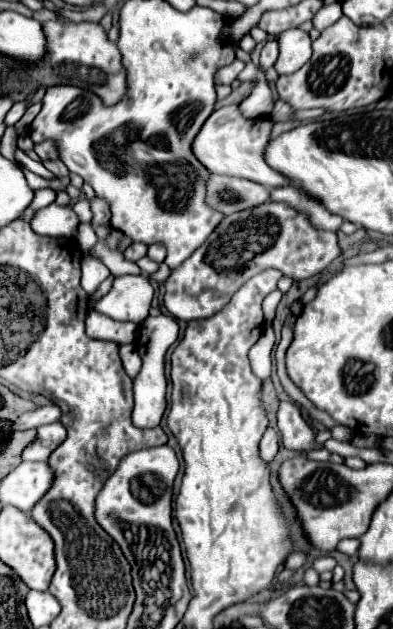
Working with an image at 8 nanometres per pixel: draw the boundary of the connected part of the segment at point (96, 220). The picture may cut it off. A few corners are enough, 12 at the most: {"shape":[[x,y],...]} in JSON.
{"shape":[[102,198],[90,200],[92,224],[110,226],[110,204]]}

